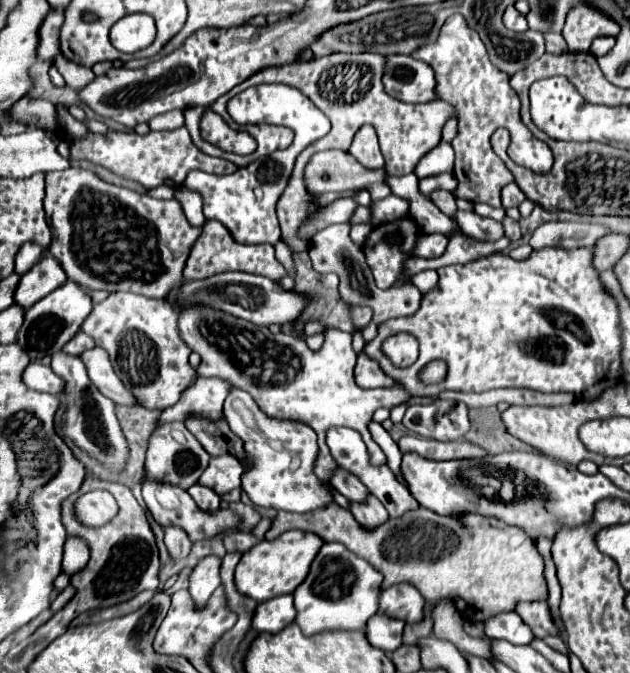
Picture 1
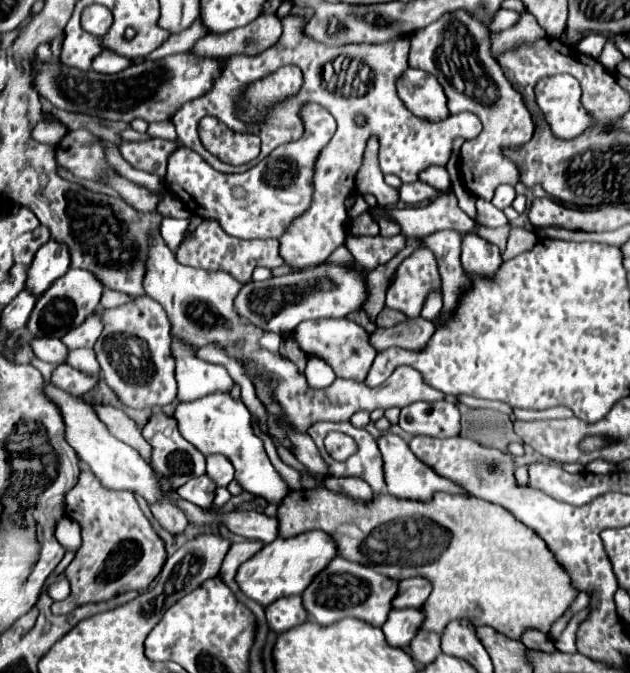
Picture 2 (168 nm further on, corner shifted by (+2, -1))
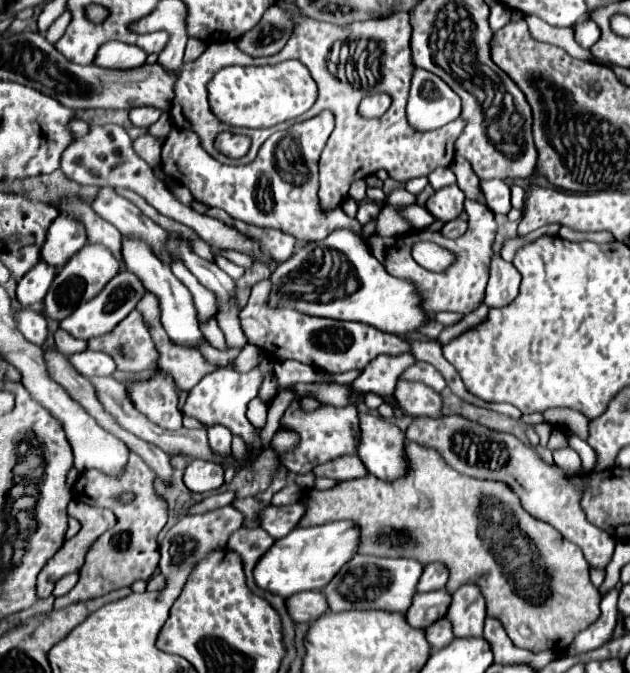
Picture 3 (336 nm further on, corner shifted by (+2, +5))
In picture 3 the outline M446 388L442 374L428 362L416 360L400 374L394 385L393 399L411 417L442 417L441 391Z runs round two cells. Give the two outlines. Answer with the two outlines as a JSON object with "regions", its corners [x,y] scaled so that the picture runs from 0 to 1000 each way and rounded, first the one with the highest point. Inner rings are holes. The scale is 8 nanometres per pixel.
{"regions":[[[[660,535],[646,550],[635,556],[635,563],[651,568],[670,568],[683,574],[690,582],[700,584],[708,577],[708,566],[702,556],[679,538]]],[[[632,563],[622,587],[625,599],[652,620],[702,620],[702,591],[683,574],[670,568]]]]}

